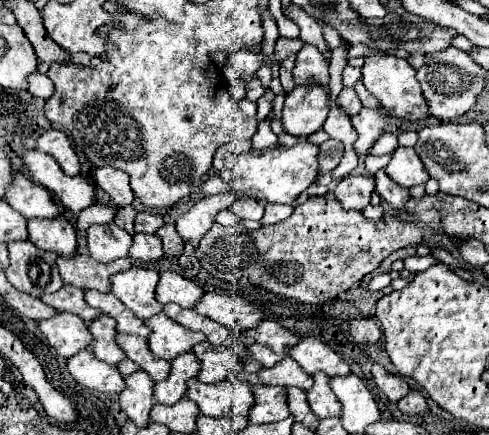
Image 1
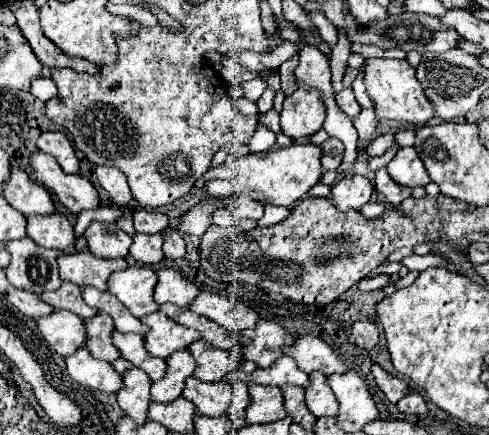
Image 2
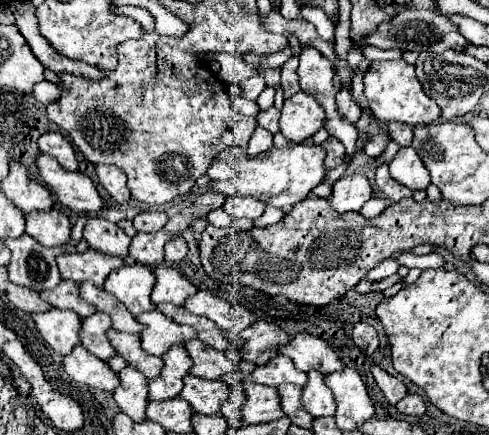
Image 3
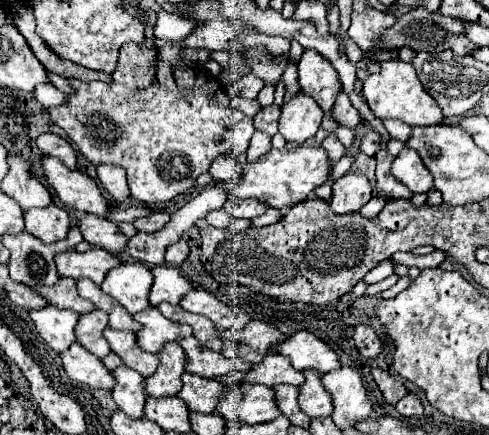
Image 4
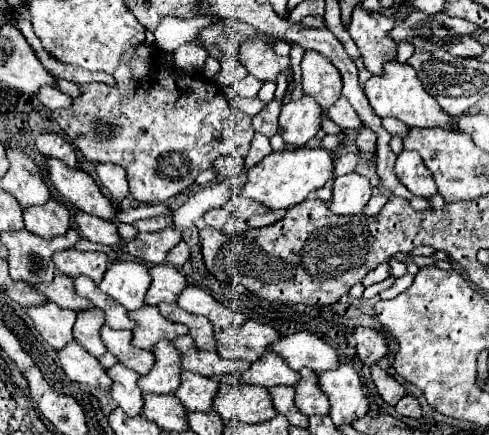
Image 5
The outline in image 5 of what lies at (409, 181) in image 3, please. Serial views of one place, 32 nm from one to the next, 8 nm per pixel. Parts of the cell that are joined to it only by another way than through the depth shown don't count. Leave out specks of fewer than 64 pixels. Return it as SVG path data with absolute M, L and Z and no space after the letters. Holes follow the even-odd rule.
M402 150L396 158L394 174L414 196L432 198L436 194L436 184L432 180L432 174L424 168L424 162L416 152Z

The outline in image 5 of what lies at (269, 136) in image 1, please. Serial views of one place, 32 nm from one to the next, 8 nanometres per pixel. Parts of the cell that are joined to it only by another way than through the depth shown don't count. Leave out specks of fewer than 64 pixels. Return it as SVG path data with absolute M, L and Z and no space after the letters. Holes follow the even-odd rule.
M254 134L252 138L252 146L250 146L250 152L246 156L246 168L254 166L256 162L260 162L266 154L272 152L272 146L270 146L270 138L264 136L264 134Z

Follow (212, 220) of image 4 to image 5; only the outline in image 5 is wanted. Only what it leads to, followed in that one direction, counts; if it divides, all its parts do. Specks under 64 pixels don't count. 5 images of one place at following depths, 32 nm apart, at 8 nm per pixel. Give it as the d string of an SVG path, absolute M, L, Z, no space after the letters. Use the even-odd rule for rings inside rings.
M218 208L218 210L210 210L210 212L206 212L204 214L204 222L208 224L208 226L214 226L214 228L224 228L226 226L226 222L228 222L228 214L226 214L226 210L224 208Z

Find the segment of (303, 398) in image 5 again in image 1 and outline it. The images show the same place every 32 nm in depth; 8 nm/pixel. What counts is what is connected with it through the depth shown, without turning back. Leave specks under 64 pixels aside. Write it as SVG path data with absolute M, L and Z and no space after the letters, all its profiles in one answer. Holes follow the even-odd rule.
M316 372L312 378L314 378L314 386L308 390L308 404L312 412L316 412L318 418L340 416L340 402L330 392L330 384L328 384L330 376L324 372Z

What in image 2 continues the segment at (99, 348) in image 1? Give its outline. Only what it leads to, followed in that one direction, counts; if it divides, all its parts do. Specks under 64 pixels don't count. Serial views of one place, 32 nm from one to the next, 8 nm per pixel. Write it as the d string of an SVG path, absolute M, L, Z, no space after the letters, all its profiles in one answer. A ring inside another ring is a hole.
M96 314L86 322L86 334L88 334L86 348L92 352L94 358L106 360L110 364L122 358L120 350L112 344L112 332L114 332L114 324L108 314Z

